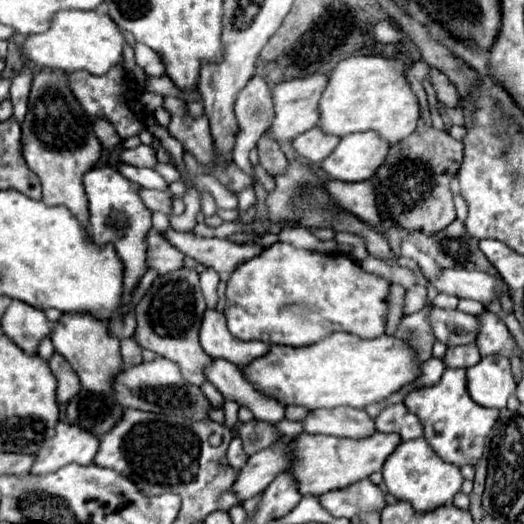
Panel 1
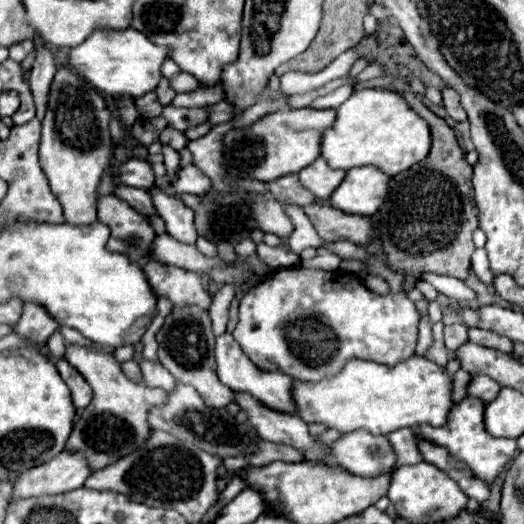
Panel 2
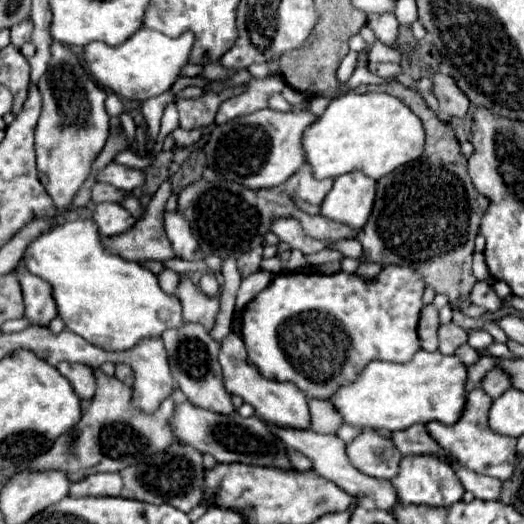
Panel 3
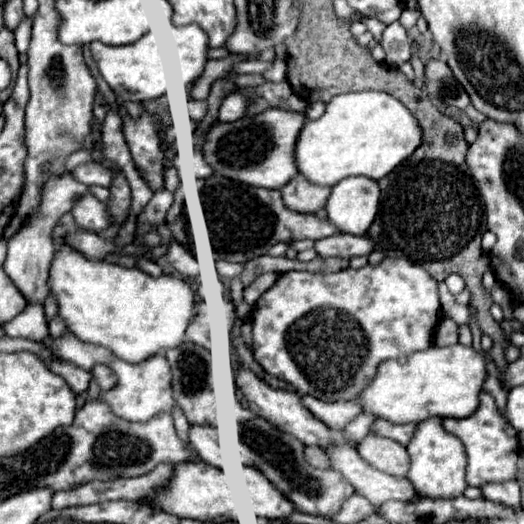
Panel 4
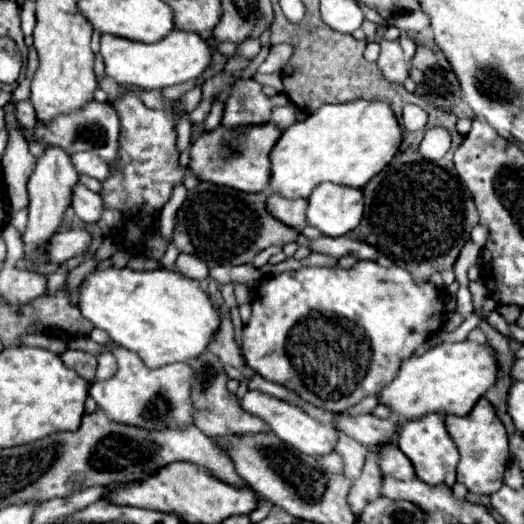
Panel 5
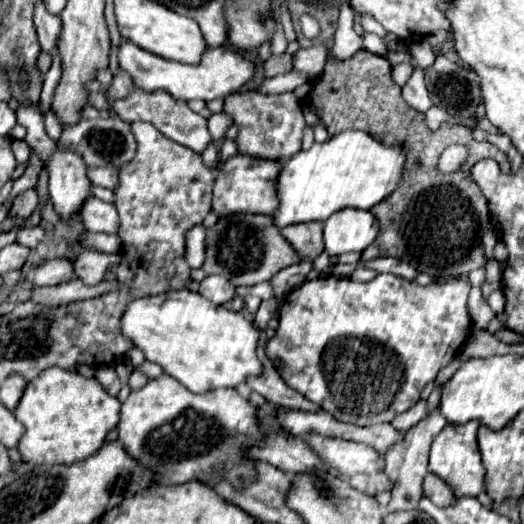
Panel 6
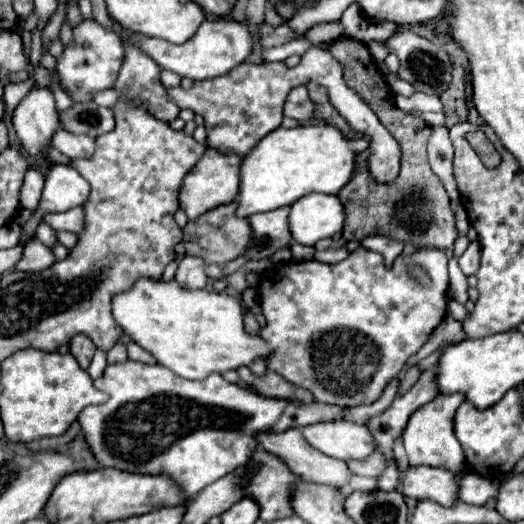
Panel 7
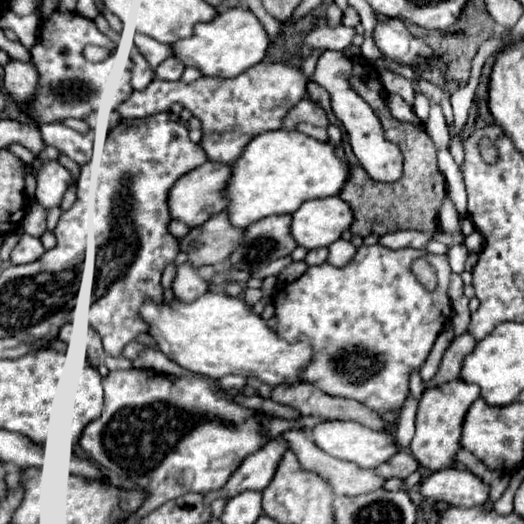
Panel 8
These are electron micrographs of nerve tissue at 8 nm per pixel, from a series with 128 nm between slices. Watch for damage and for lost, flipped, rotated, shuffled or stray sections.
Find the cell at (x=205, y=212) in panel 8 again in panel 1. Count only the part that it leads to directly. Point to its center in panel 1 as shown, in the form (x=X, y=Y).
(x=296, y=103)

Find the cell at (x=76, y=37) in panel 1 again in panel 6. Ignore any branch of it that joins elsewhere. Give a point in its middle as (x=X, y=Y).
(x=222, y=72)

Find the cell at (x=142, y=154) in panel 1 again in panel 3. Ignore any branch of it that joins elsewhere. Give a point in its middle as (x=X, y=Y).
(x=129, y=179)

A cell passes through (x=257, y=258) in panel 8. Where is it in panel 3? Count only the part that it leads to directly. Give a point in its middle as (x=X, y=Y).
(x=304, y=185)

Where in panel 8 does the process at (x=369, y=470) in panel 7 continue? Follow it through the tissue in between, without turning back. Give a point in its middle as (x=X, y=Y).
(x=403, y=464)

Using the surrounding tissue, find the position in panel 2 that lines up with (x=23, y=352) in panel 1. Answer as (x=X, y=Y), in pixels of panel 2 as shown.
(x=34, y=366)

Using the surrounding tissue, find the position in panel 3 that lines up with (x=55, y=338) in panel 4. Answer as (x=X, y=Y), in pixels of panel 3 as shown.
(x=64, y=336)

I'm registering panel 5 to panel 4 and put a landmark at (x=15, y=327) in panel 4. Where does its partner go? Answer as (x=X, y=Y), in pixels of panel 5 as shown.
(x=25, y=325)

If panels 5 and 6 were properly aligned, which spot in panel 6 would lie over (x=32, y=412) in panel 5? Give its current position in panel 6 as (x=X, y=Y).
(x=59, y=434)

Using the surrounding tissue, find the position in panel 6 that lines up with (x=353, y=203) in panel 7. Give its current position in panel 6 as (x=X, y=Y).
(x=377, y=220)

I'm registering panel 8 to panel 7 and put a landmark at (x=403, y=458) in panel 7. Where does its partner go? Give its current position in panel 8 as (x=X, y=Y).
(x=409, y=459)

